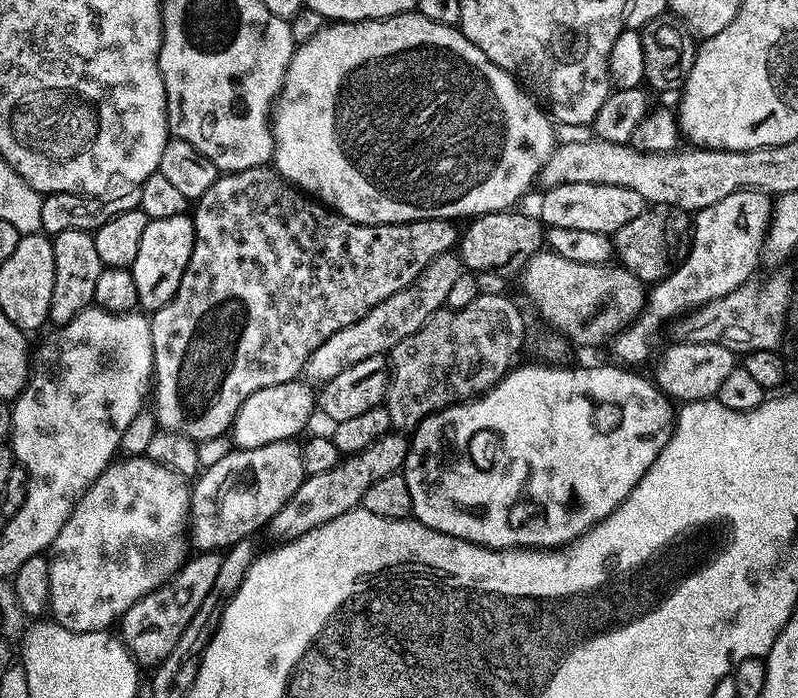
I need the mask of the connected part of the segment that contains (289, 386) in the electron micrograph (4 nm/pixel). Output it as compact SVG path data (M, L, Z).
M297 378L278 386L266 386L250 394L250 398L242 402L236 422L230 429L230 436L236 439L234 444L237 449L257 448L270 442L291 440L299 437L299 432L307 426L308 419L312 416L312 408L314 412L317 404L318 396L313 385L303 379Z

